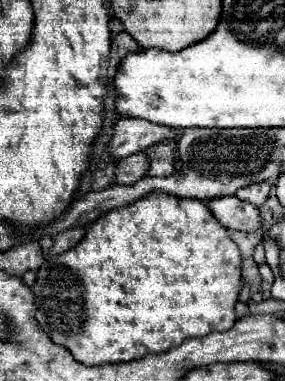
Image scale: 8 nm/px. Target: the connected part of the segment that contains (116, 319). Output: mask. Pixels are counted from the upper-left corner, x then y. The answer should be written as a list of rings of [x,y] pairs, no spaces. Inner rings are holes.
[[[150,193],[128,207],[102,215],[76,247],[46,257],[38,269],[32,293],[36,297],[36,321],[52,343],[68,349],[84,365],[104,365],[164,353],[188,337],[232,329],[240,285],[240,251],[230,239],[228,229],[208,211],[206,203]]]

